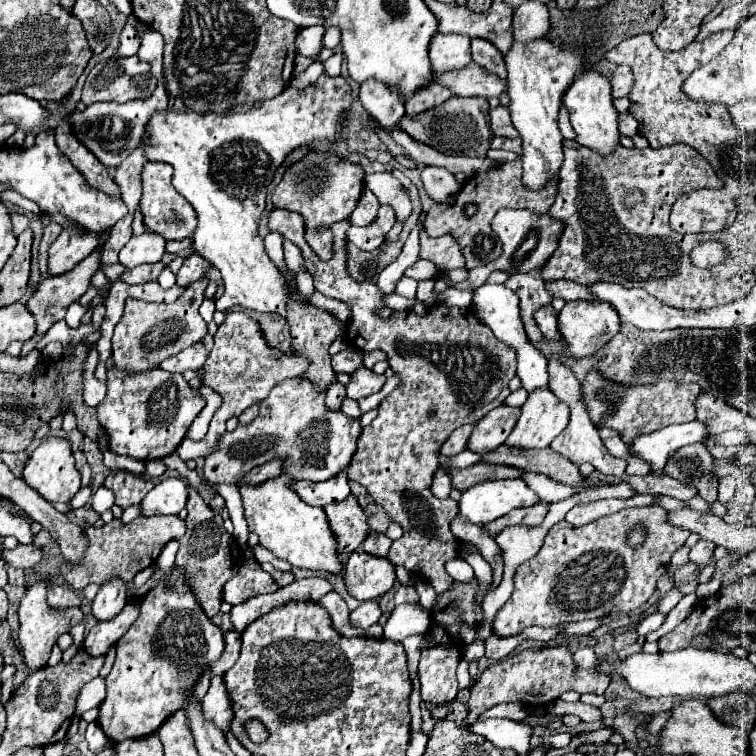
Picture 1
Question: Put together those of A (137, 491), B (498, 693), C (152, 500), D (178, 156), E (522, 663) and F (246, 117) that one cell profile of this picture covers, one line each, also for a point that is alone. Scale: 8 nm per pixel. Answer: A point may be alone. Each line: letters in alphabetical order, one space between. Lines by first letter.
A
B E
C
D F

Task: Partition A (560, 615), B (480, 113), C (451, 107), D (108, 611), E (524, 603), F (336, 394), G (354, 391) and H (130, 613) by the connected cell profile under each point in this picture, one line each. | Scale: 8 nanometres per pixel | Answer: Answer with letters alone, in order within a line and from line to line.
A E
B C
D
F
G
H

